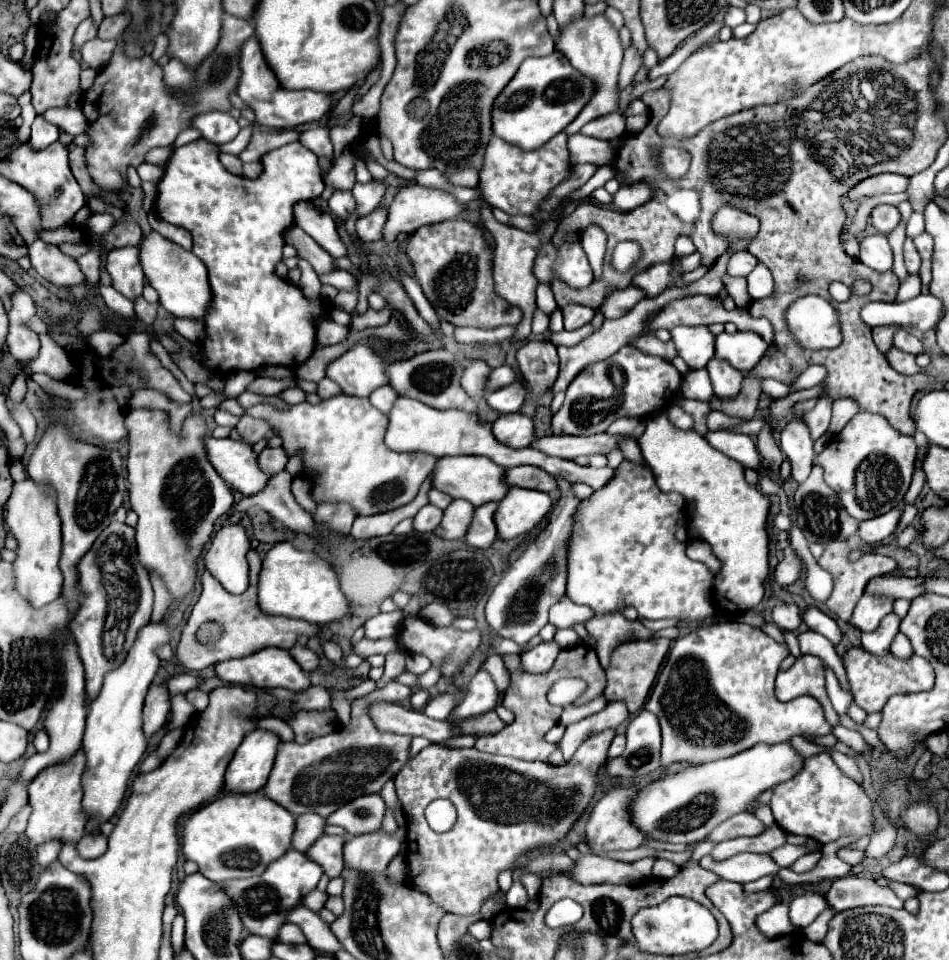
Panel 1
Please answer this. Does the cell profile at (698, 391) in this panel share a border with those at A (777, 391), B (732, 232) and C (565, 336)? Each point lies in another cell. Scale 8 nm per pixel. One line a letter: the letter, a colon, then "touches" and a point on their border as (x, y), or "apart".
A: apart
B: apart
C: apart

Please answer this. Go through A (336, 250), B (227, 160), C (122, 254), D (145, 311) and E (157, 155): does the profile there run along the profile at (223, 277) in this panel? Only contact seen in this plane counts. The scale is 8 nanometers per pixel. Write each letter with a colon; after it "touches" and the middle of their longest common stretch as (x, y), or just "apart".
A: touches (294, 206)
B: touches (226, 168)
C: apart
D: apart
E: touches (169, 159)

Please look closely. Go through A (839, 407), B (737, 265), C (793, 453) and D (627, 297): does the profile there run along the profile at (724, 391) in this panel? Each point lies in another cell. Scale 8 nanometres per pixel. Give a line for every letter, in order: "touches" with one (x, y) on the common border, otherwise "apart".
A: apart
B: apart
C: apart
D: apart

